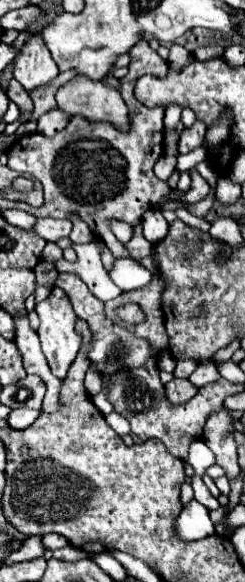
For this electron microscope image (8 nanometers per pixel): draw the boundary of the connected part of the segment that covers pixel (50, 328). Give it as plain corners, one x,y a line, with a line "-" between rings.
53,287
51,295
45,299
43,305
37,305
35,307
39,319
41,319
41,327
39,327
39,339
41,339
41,347
43,347
43,353
49,361
49,367
53,371
53,375
57,375
59,379
65,379
73,359
77,357
77,351
81,347
81,335
75,331
75,325
77,325
77,315
71,307
71,301
69,297
65,295
65,291
61,291
59,287

